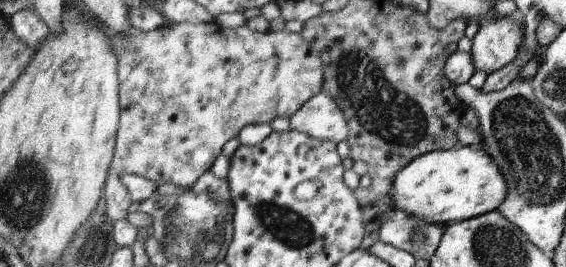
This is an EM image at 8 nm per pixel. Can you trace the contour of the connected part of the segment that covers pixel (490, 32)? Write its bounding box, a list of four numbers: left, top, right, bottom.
[470,17,524,74]

